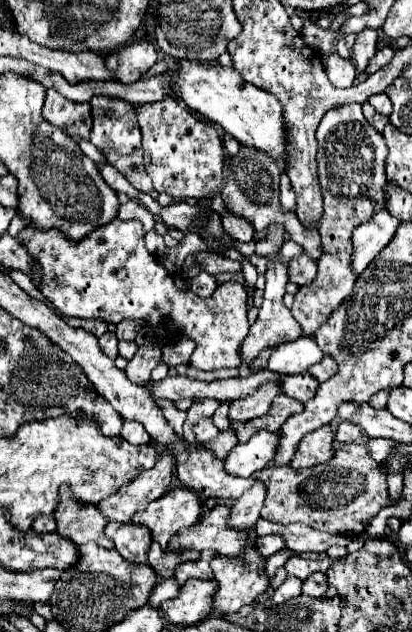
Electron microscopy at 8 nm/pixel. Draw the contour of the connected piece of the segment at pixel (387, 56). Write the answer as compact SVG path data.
M383 47L383 49L379 49L379 51L375 53L375 57L369 61L369 69L367 69L367 73L375 73L377 69L385 67L385 65L391 61L393 53L395 53L395 51L393 51L391 47Z

